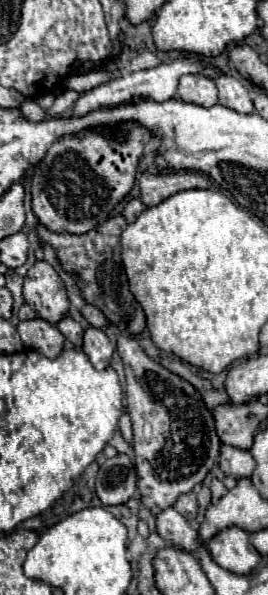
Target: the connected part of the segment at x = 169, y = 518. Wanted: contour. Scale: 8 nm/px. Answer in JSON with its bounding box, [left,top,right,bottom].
[156,506,202,552]

